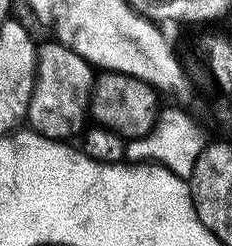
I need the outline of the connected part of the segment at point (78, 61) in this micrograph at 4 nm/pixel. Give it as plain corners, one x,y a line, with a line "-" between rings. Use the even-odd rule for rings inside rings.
56,41
42,42
37,48
37,79
29,102
28,126
48,139
69,141
72,135
80,136
87,127
94,82
94,68
79,53

